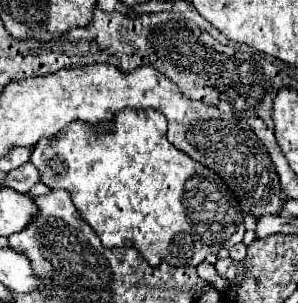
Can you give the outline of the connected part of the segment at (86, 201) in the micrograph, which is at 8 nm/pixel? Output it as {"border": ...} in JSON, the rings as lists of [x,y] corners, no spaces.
{"border":[[[132,109],[120,111],[120,113],[114,115],[110,131],[100,131],[98,127],[86,125],[86,123],[80,123],[80,121],[78,123],[70,123],[62,137],[42,139],[32,149],[30,161],[40,171],[40,181],[44,185],[48,185],[50,189],[66,189],[66,191],[70,191],[74,207],[84,217],[84,221],[96,231],[96,235],[100,237],[102,245],[106,245],[106,247],[136,247],[150,265],[158,265],[158,263],[166,261],[166,263],[170,263],[174,267],[180,267],[180,265],[196,267],[198,263],[204,261],[204,257],[208,253],[218,253],[222,247],[230,249],[232,245],[242,241],[242,235],[244,235],[244,213],[242,213],[234,193],[230,191],[230,187],[224,183],[224,179],[218,173],[212,173],[206,165],[190,159],[184,151],[174,149],[174,145],[166,139],[166,117],[162,117],[162,113],[158,113],[158,111],[132,111]]]}

